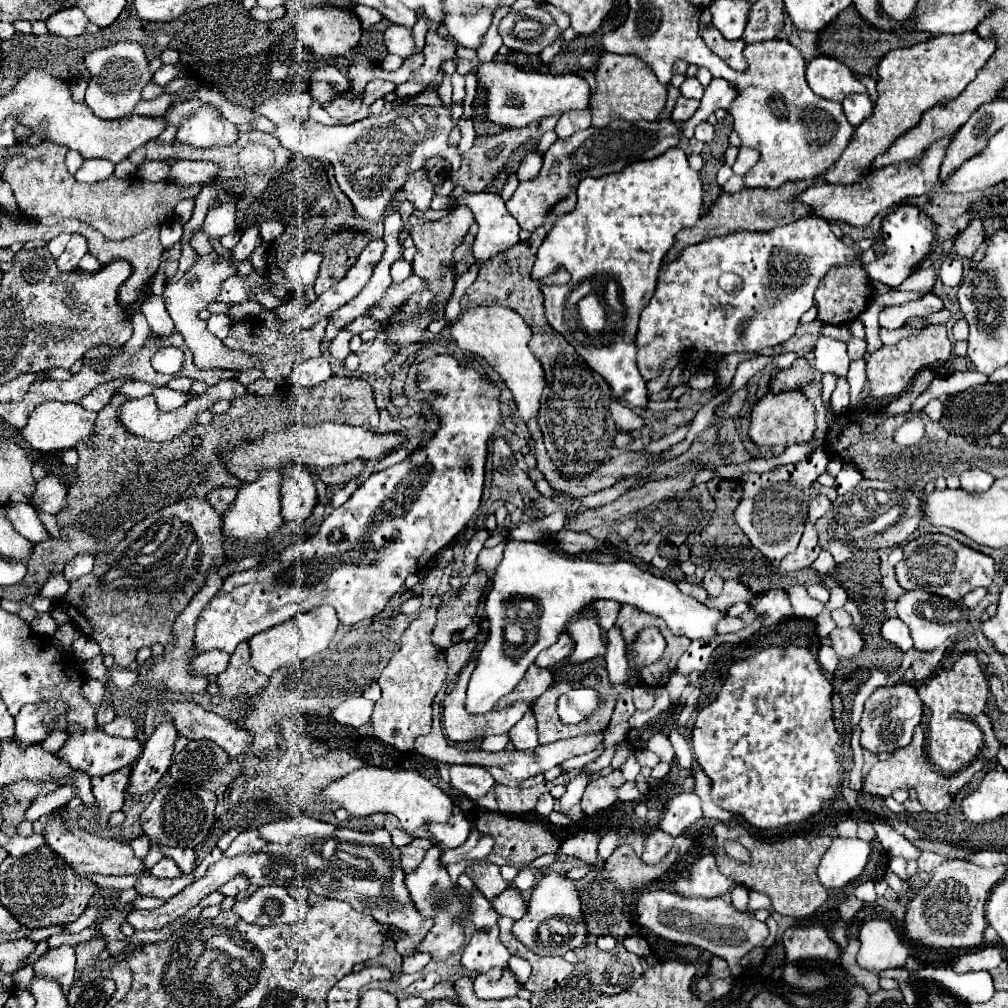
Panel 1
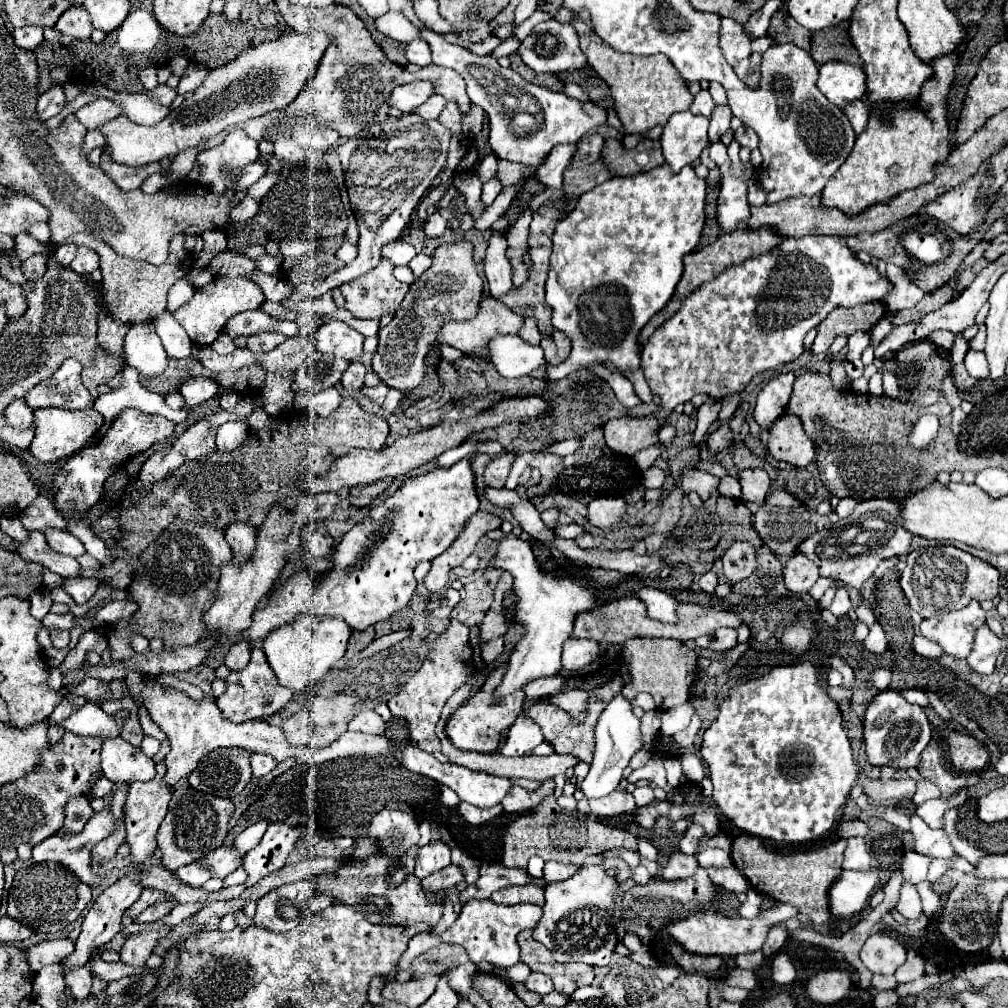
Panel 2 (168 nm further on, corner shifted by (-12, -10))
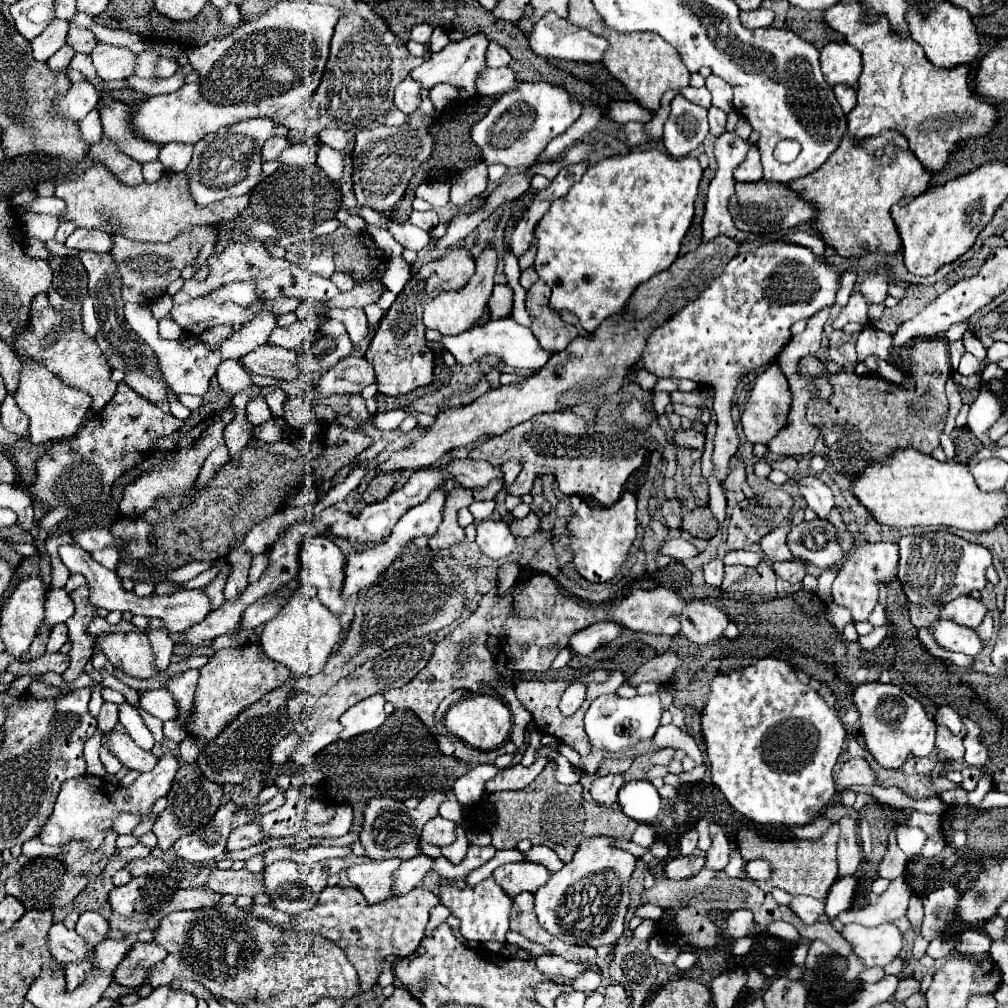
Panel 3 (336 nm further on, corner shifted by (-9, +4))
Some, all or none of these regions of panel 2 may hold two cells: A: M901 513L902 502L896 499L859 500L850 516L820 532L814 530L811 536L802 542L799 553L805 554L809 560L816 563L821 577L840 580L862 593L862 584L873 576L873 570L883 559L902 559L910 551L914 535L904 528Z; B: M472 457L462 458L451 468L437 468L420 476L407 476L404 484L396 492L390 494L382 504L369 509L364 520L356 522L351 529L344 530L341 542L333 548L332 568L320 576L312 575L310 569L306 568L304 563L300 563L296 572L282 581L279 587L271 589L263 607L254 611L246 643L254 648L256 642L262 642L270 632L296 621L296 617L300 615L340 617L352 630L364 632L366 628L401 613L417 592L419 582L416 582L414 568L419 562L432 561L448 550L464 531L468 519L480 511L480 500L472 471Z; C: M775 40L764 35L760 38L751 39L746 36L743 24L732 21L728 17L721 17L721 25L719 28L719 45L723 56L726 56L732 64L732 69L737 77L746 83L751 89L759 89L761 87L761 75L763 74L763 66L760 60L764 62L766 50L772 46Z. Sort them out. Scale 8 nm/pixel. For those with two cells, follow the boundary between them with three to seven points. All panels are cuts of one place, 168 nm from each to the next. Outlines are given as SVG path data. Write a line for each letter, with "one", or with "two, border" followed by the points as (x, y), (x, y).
A: one
B: one
C: one

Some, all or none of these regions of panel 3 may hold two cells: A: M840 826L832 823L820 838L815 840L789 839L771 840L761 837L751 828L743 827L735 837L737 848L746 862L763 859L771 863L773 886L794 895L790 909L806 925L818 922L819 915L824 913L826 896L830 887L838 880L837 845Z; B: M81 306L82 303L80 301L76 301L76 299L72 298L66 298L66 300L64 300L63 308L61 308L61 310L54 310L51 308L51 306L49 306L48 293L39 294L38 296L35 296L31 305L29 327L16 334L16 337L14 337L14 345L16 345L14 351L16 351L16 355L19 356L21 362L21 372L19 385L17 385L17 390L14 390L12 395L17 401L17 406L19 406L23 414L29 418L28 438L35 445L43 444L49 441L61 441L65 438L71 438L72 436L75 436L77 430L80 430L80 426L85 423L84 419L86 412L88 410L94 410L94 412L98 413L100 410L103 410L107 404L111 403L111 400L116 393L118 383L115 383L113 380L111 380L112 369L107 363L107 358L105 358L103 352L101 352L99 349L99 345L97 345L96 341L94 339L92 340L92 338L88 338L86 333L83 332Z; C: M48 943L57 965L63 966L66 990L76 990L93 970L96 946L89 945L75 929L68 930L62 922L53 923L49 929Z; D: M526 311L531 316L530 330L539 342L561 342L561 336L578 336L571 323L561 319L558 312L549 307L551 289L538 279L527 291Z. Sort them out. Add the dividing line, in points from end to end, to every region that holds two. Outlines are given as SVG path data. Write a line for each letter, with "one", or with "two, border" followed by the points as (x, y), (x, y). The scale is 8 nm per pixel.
A: two, border (794, 895), (806, 894), (825, 899)
B: two, border (19, 357), (23, 356), (40, 360), (58, 377), (82, 389), (90, 398), (90, 409)
C: two, border (91, 961), (89, 959), (82, 959), (66, 963), (63, 966)
D: one

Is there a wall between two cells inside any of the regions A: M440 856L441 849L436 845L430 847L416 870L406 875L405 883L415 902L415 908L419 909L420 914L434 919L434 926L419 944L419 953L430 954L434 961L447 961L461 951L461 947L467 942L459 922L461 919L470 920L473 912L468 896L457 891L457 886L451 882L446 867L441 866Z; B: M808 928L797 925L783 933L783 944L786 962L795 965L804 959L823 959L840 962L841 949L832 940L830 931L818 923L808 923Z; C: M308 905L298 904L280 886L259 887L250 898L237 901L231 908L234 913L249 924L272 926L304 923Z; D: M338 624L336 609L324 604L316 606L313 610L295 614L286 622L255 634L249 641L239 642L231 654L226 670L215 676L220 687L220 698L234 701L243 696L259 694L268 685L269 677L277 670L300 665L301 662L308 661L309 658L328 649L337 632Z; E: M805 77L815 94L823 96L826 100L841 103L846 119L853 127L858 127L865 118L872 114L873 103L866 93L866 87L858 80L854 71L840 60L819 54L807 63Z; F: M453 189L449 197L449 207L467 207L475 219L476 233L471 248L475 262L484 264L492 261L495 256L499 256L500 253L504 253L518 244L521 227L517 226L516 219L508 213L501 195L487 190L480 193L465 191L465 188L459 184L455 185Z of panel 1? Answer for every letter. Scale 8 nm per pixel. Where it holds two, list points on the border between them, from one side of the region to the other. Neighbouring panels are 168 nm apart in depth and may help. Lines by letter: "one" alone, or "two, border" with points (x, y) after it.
A: one
B: one
C: one
D: two, border (248, 641), (250, 664), (258, 672), (268, 677)
E: two, border (865, 93), (850, 93), (841, 103)
F: one

